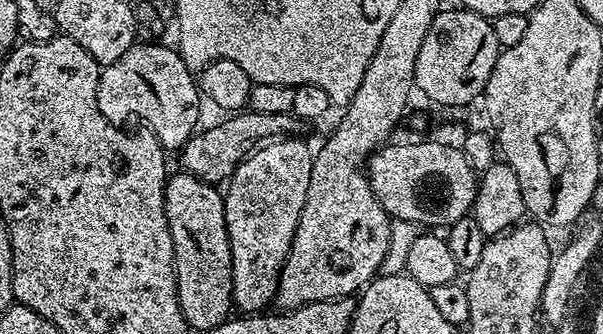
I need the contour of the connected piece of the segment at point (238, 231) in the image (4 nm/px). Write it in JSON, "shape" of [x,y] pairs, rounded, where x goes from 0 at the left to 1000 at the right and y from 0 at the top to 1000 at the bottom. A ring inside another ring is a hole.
{"shape":[[[498,410],[458,416],[439,440],[425,443],[410,476],[396,488],[385,533],[376,539],[370,590],[375,698],[381,710],[385,760],[385,904],[400,934],[436,934],[443,922],[438,916],[449,910],[458,892],[464,820],[474,793],[488,698],[494,686],[494,650],[501,638],[501,614],[507,614],[507,566],[514,566],[519,455],[511,452],[504,422]]]}

